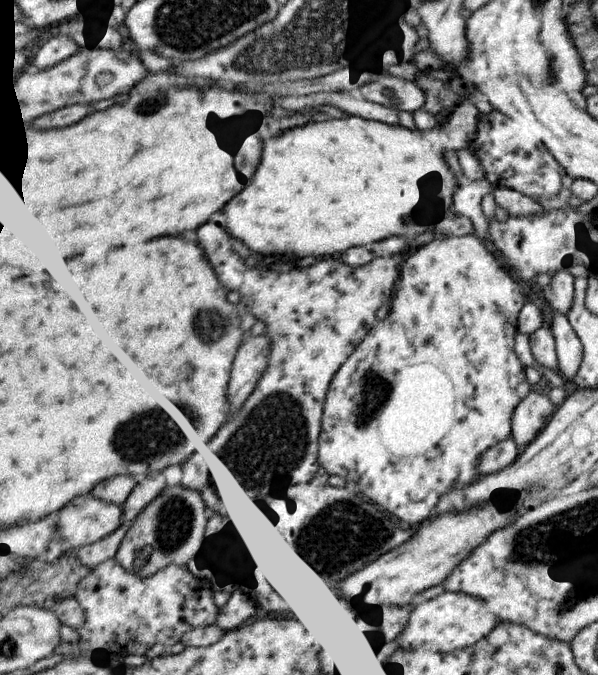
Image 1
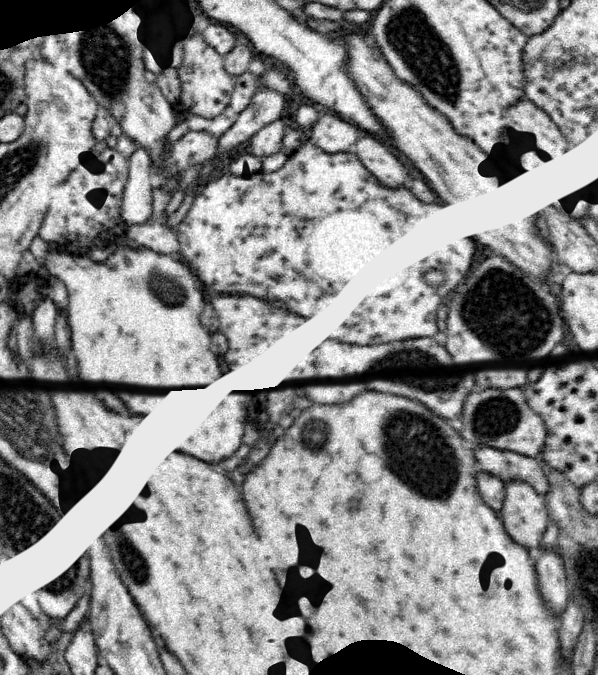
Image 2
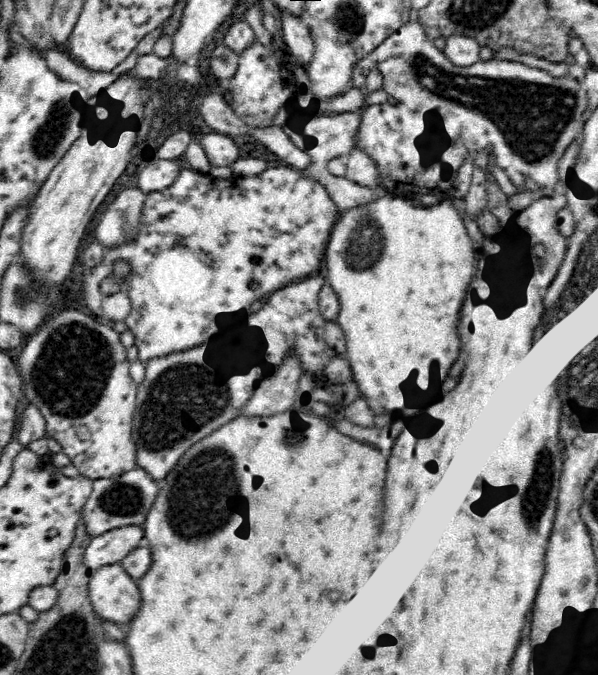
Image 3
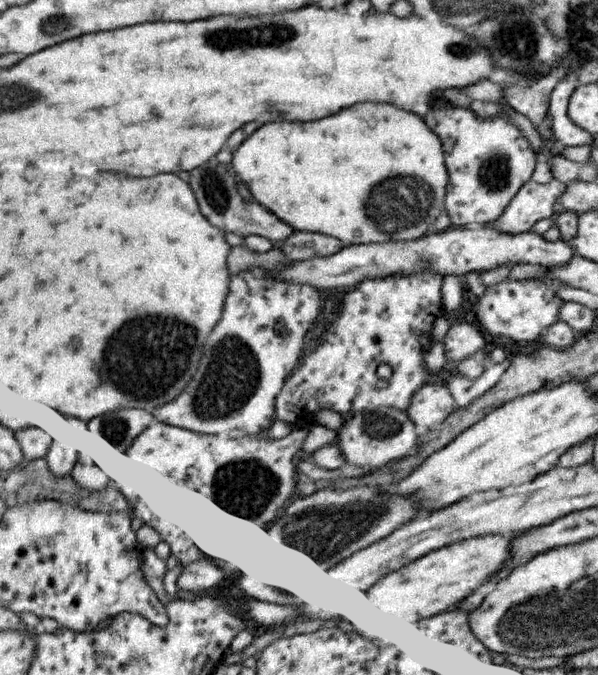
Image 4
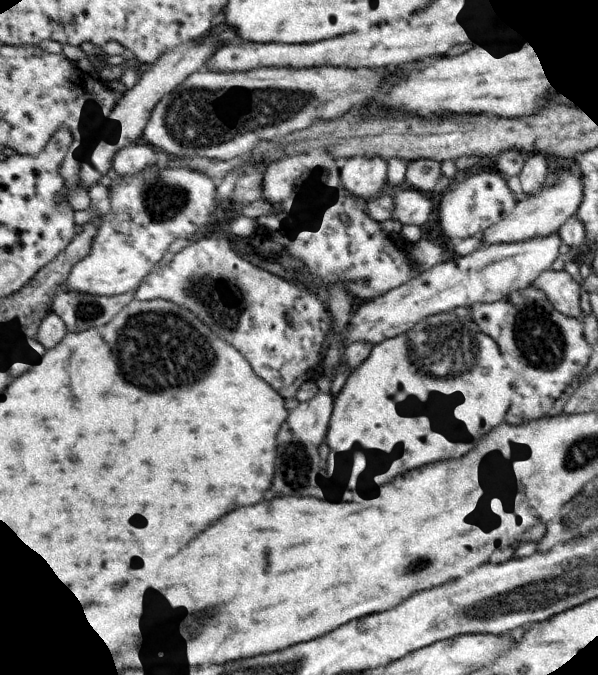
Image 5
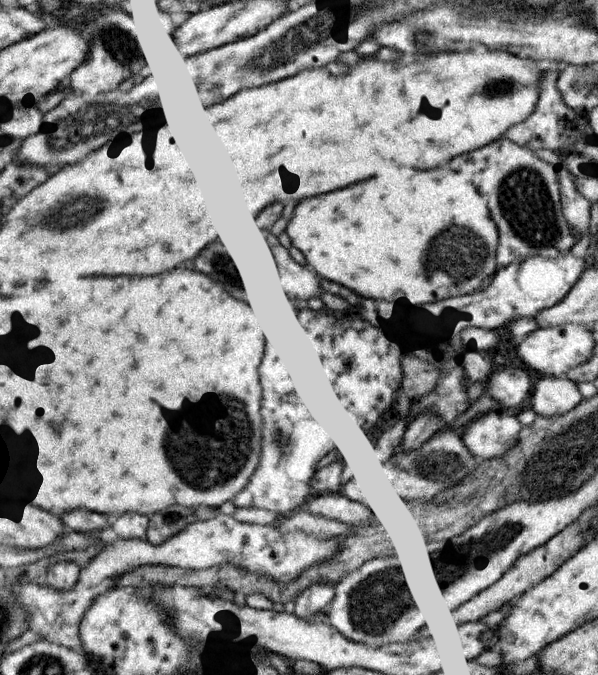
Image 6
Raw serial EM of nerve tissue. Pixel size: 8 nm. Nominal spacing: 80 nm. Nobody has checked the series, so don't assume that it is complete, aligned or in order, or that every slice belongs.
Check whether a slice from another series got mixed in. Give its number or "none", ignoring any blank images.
none

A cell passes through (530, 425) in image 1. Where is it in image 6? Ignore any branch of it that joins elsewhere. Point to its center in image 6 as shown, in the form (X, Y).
(491, 434)

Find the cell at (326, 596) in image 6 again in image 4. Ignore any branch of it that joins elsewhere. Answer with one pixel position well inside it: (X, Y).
(198, 576)

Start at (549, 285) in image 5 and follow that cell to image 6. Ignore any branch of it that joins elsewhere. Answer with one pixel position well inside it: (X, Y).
(575, 208)

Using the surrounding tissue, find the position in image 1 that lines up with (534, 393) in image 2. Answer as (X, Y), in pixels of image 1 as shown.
(181, 564)

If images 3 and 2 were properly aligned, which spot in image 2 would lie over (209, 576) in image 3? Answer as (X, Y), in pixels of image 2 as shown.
(435, 528)

